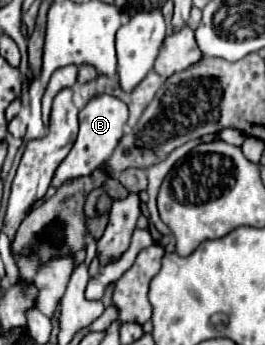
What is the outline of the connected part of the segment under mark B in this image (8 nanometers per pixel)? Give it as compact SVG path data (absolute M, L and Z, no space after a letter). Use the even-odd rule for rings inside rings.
M95 95L81 111L79 111L79 135L77 141L71 149L71 153L65 157L65 161L57 167L55 177L53 177L53 187L59 187L61 183L75 179L75 177L83 177L83 175L91 175L95 169L103 167L107 163L107 159L111 157L111 153L115 151L121 135L123 135L123 125L127 123L129 111L127 105L113 97L113 95Z

